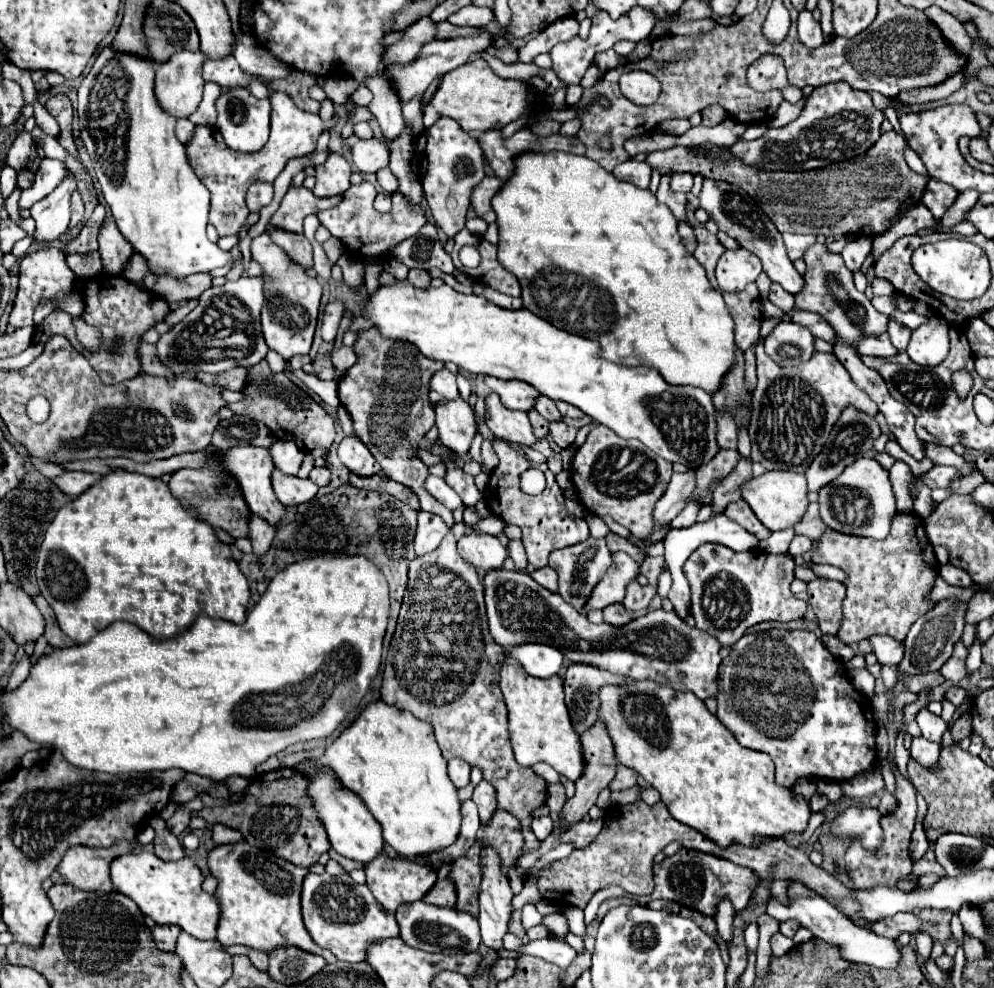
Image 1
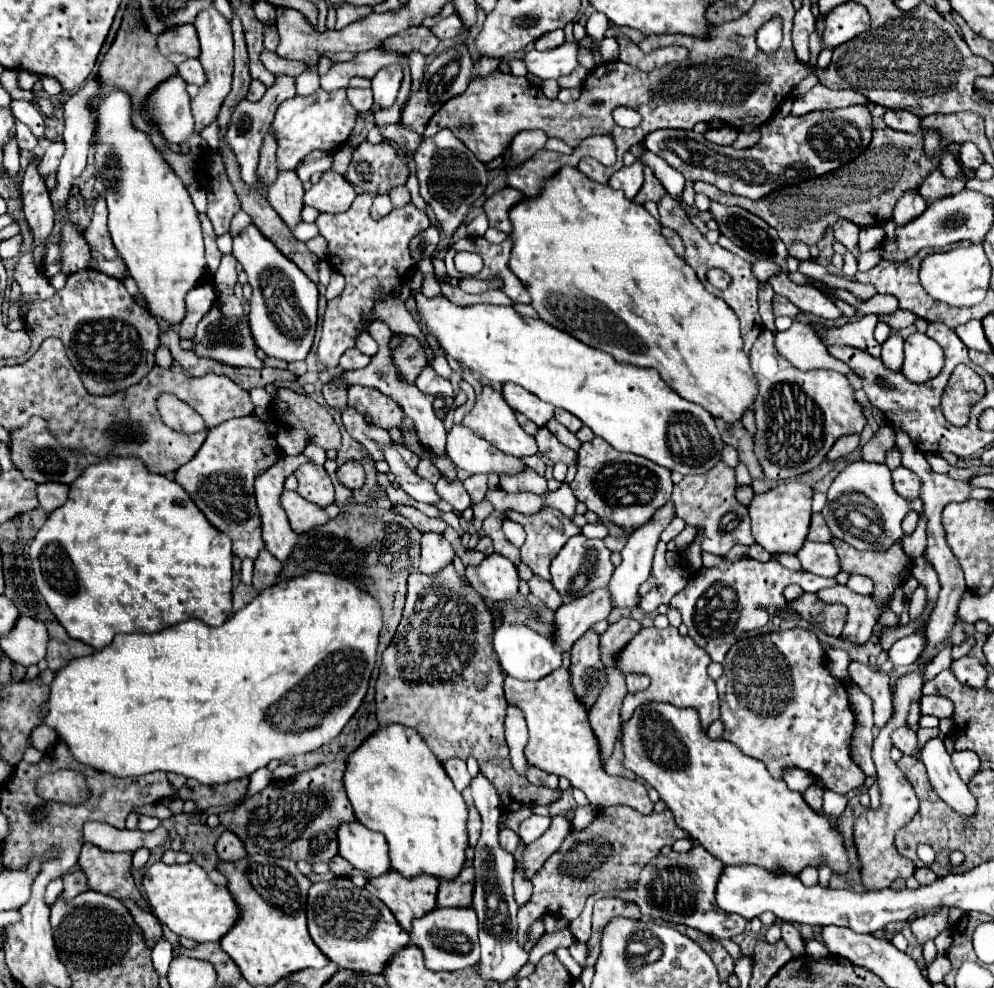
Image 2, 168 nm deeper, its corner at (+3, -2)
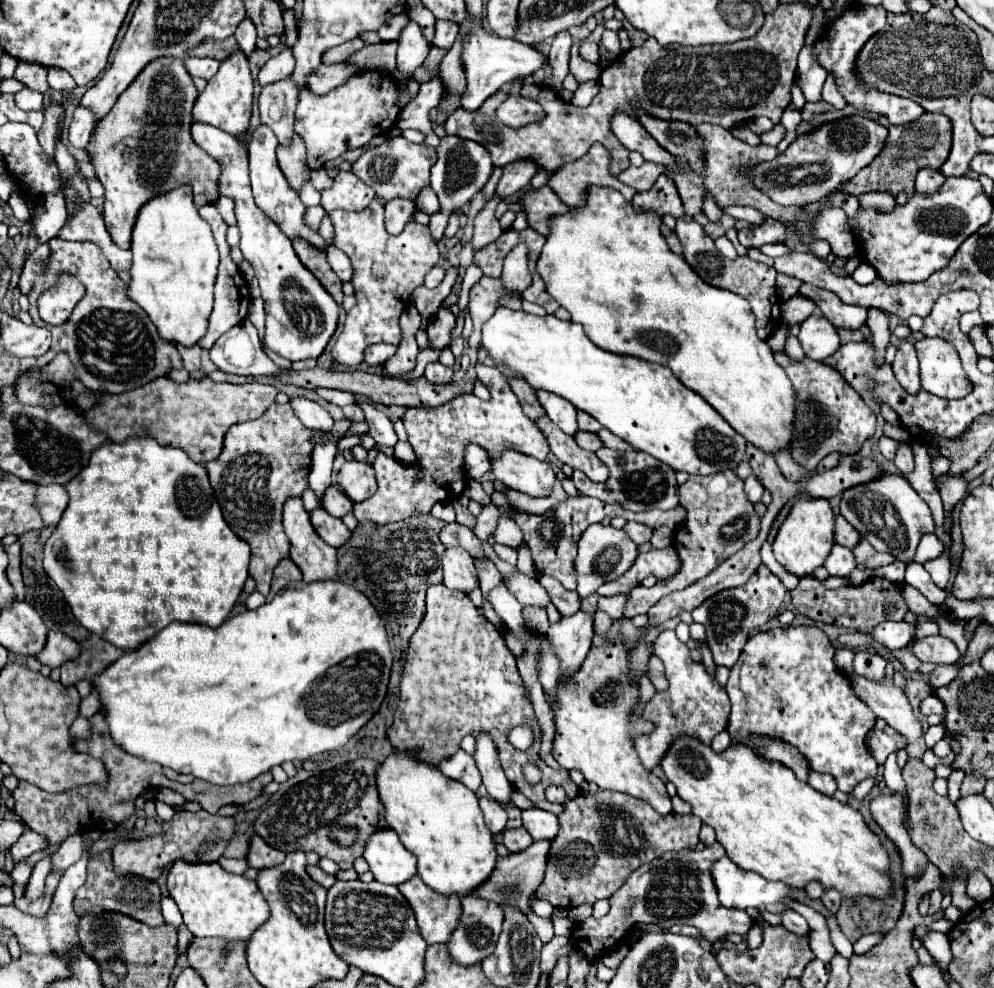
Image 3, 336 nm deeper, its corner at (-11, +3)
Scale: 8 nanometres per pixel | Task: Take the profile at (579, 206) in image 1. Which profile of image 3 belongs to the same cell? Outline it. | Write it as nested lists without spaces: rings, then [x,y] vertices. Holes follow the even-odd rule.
[[[591,188],[587,194],[587,204],[583,208],[571,208],[569,214],[563,216],[555,216],[551,220],[551,234],[547,236],[547,244],[543,246],[541,258],[537,262],[537,272],[541,274],[541,278],[547,284],[547,292],[571,314],[573,322],[581,324],[585,334],[603,350],[613,352],[613,354],[621,354],[621,356],[635,356],[641,360],[649,360],[655,364],[663,364],[669,366],[671,372],[693,392],[697,392],[707,404],[711,404],[723,418],[725,422],[729,422],[729,426],[739,432],[749,444],[753,444],[755,448],[767,452],[767,454],[777,454],[781,450],[789,450],[791,440],[793,440],[793,430],[795,430],[795,390],[791,380],[787,378],[785,370],[775,362],[771,348],[757,338],[755,334],[755,318],[751,316],[751,308],[747,304],[747,300],[743,300],[741,296],[709,286],[705,284],[693,270],[691,266],[683,260],[683,256],[673,254],[667,248],[667,242],[659,230],[661,226],[661,218],[653,212],[643,212],[643,214],[635,214],[633,206],[625,202],[623,196],[619,196],[619,192],[611,190],[611,188]]]

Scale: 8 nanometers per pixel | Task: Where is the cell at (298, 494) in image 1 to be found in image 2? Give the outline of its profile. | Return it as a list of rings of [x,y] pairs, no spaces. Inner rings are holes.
[[[283,491],[281,505],[283,505],[295,533],[309,531],[317,525],[323,525],[329,519],[321,507],[313,505],[311,501],[305,501],[305,497],[301,497],[297,491]]]

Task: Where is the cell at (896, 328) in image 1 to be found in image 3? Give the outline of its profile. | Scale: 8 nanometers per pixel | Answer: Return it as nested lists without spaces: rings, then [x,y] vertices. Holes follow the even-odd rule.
[[[901,342],[897,348],[897,356],[893,362],[893,372],[899,384],[909,392],[915,394],[921,390],[921,378],[919,378],[919,360],[915,354],[915,346],[911,342]]]

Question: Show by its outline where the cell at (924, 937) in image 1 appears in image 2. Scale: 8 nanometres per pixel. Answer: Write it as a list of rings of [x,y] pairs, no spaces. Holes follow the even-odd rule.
[[[943,907],[935,913],[927,913],[927,915],[911,921],[911,931],[913,931],[919,945],[925,945],[927,941],[935,939],[941,931],[947,929],[947,911],[949,909]]]

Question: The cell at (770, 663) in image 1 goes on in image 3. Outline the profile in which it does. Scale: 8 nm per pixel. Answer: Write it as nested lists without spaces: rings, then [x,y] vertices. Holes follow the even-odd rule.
[[[813,626],[773,628],[773,630],[759,632],[759,634],[755,634],[755,636],[751,636],[751,638],[747,640],[743,652],[741,652],[741,658],[739,658],[739,690],[743,692],[745,700],[743,700],[743,702],[731,702],[731,716],[729,716],[729,726],[727,726],[727,730],[729,730],[731,736],[741,736],[741,738],[755,734],[755,736],[771,736],[771,738],[779,738],[779,740],[783,740],[783,742],[789,742],[789,744],[793,744],[795,748],[799,748],[799,752],[803,752],[803,756],[809,760],[809,764],[811,764],[811,768],[813,768],[815,772],[827,772],[827,774],[831,774],[831,776],[837,780],[837,786],[839,786],[841,792],[853,792],[853,788],[855,788],[861,780],[871,778],[871,776],[877,776],[877,764],[875,764],[873,756],[869,754],[869,750],[867,750],[867,746],[865,746],[867,732],[875,726],[875,714],[871,712],[871,708],[867,708],[865,702],[861,702],[861,700],[855,696],[855,692],[853,692],[853,688],[851,688],[849,680],[847,680],[847,676],[835,666],[835,662],[833,662],[833,656],[835,656],[833,650],[835,650],[835,648],[833,648],[833,644],[829,642],[829,638],[827,638],[819,628],[813,628]]]

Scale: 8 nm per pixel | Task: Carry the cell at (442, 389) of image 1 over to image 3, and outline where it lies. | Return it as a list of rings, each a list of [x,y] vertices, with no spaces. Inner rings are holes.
[[[431,362],[425,368],[425,378],[431,382],[437,382],[437,384],[447,384],[453,380],[453,370],[443,366],[441,362]]]

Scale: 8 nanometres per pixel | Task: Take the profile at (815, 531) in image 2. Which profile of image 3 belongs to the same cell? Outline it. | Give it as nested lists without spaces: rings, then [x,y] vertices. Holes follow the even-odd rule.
[[[835,516],[835,542],[841,544],[841,546],[847,546],[847,548],[853,548],[855,544],[859,544],[861,540],[861,534],[843,518],[843,516]]]

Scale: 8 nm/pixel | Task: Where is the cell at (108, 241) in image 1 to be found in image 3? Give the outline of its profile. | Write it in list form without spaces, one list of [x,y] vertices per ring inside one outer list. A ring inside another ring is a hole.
[[[153,60],[119,96],[113,110],[97,124],[85,148],[97,180],[105,188],[103,218],[107,232],[123,250],[131,246],[135,216],[151,196],[167,194],[183,184],[191,184],[197,208],[213,204],[219,198],[219,164],[191,140],[191,108],[197,94],[199,92],[181,60]],[[127,148],[131,150],[131,156],[129,160],[123,160]]]

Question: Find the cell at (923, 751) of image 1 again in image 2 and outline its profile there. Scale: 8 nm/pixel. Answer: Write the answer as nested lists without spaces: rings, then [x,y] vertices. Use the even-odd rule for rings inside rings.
[[[903,725],[901,729],[893,731],[893,745],[899,747],[905,755],[915,757],[915,753],[919,751],[919,739],[917,739],[917,733],[915,733],[911,727]]]

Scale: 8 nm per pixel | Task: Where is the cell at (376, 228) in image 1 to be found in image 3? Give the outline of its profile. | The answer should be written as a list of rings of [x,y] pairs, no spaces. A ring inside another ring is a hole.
[[[375,198],[361,212],[333,210],[329,218],[335,228],[333,246],[343,250],[355,268],[353,288],[357,304],[347,314],[347,322],[339,340],[333,346],[333,358],[341,366],[357,366],[363,362],[363,352],[367,346],[377,342],[399,344],[401,328],[399,316],[409,304],[411,294],[417,286],[423,284],[425,274],[437,264],[439,250],[431,240],[429,228],[411,220],[399,236],[389,236],[383,224],[383,204]]]

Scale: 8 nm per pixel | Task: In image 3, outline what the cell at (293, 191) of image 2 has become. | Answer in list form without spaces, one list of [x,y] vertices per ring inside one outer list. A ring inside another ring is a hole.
[[[297,134],[291,138],[289,146],[277,146],[277,160],[291,188],[299,190],[305,182],[309,182],[311,170],[305,164],[305,144]]]

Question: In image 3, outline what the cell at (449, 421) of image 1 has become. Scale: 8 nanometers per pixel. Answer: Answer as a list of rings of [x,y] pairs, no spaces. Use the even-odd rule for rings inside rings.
[[[507,450],[499,460],[491,460],[491,474],[507,488],[533,498],[549,496],[557,480],[549,462],[539,462],[515,450]]]

